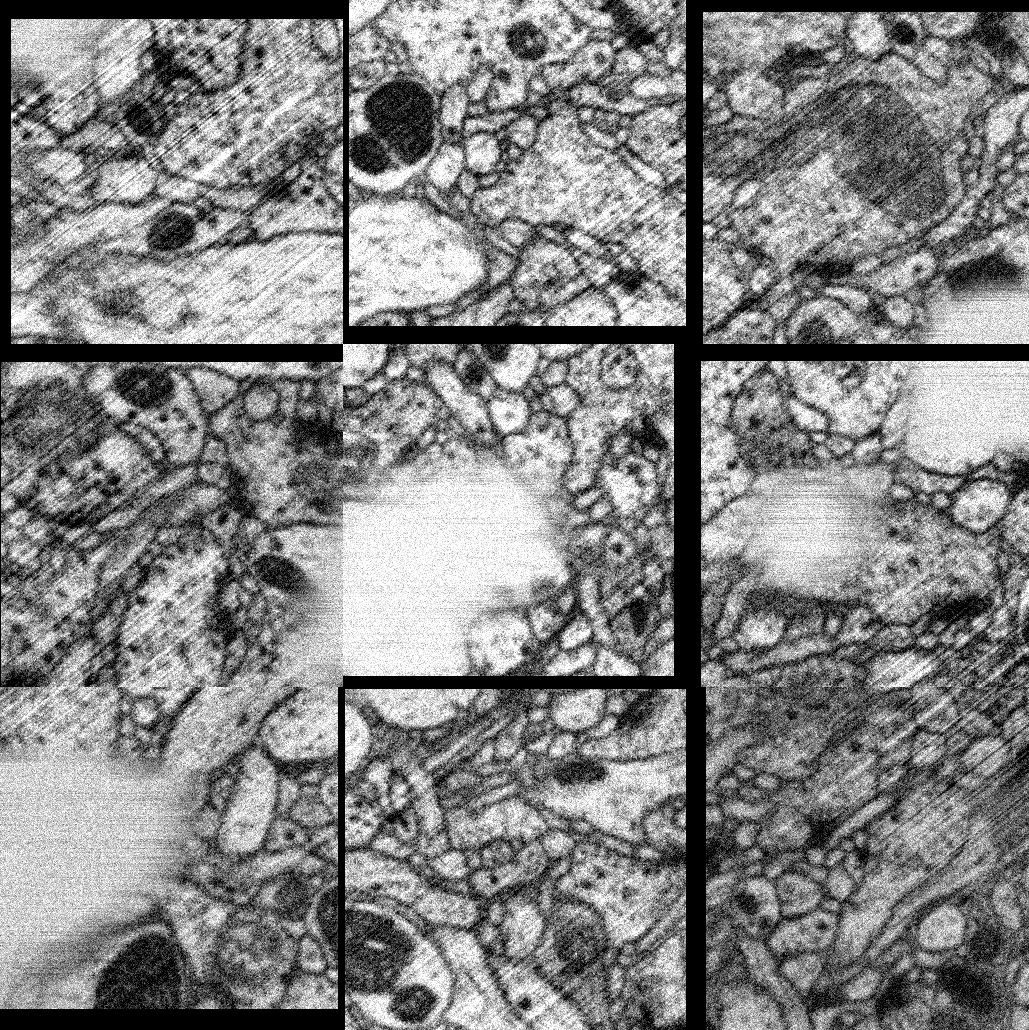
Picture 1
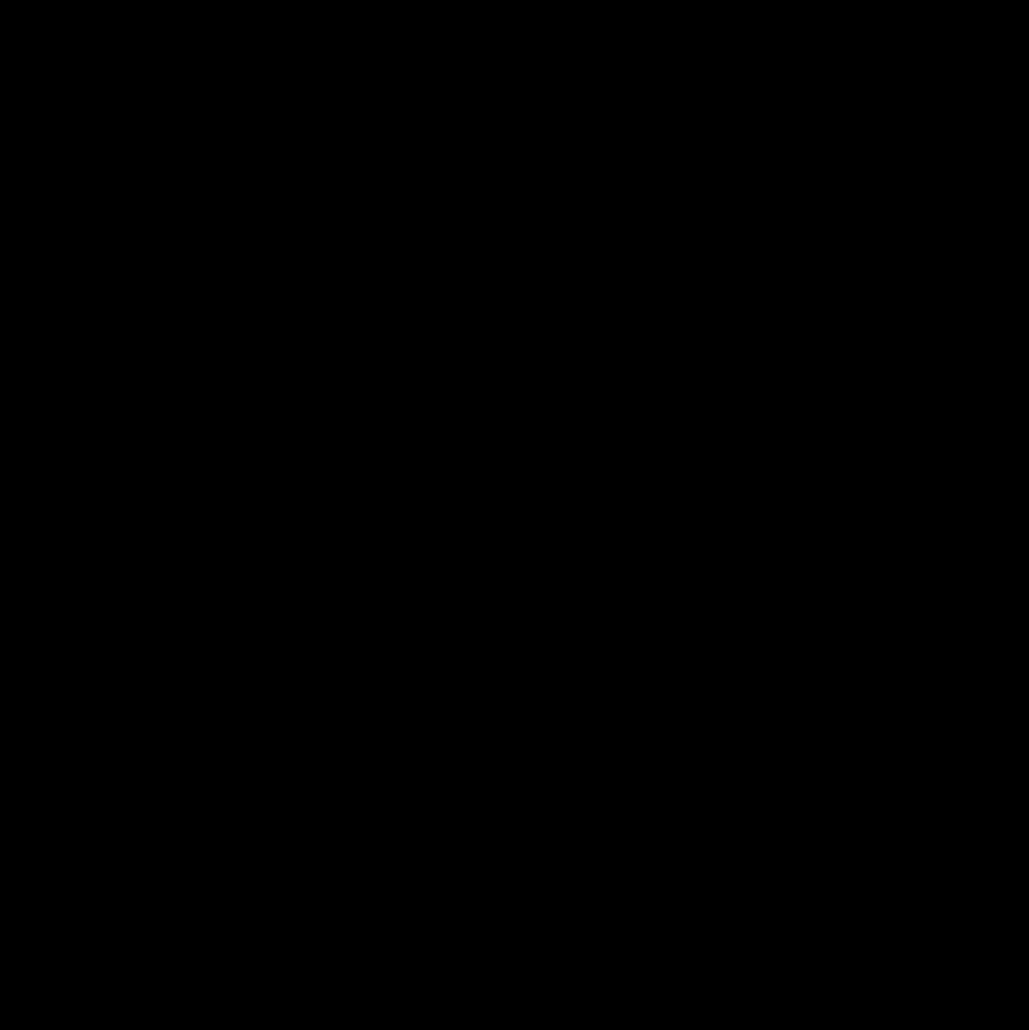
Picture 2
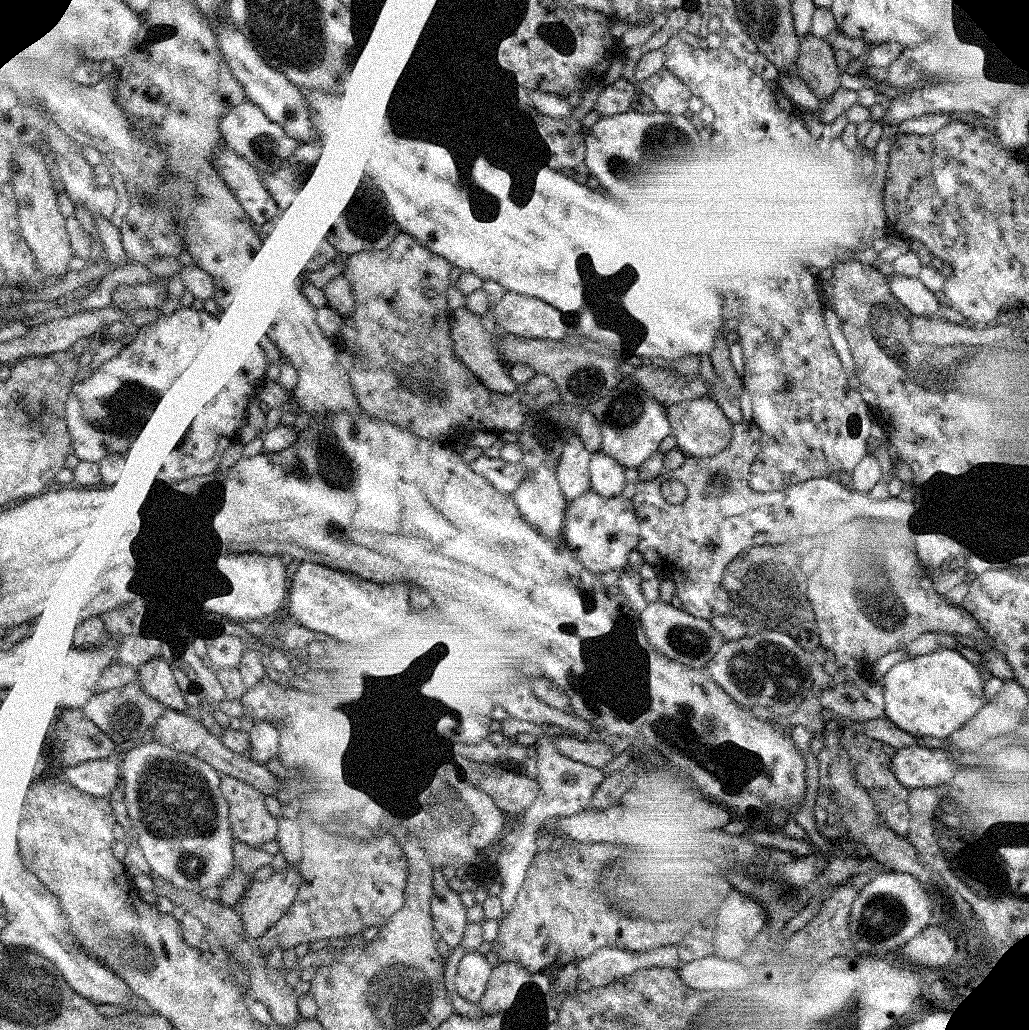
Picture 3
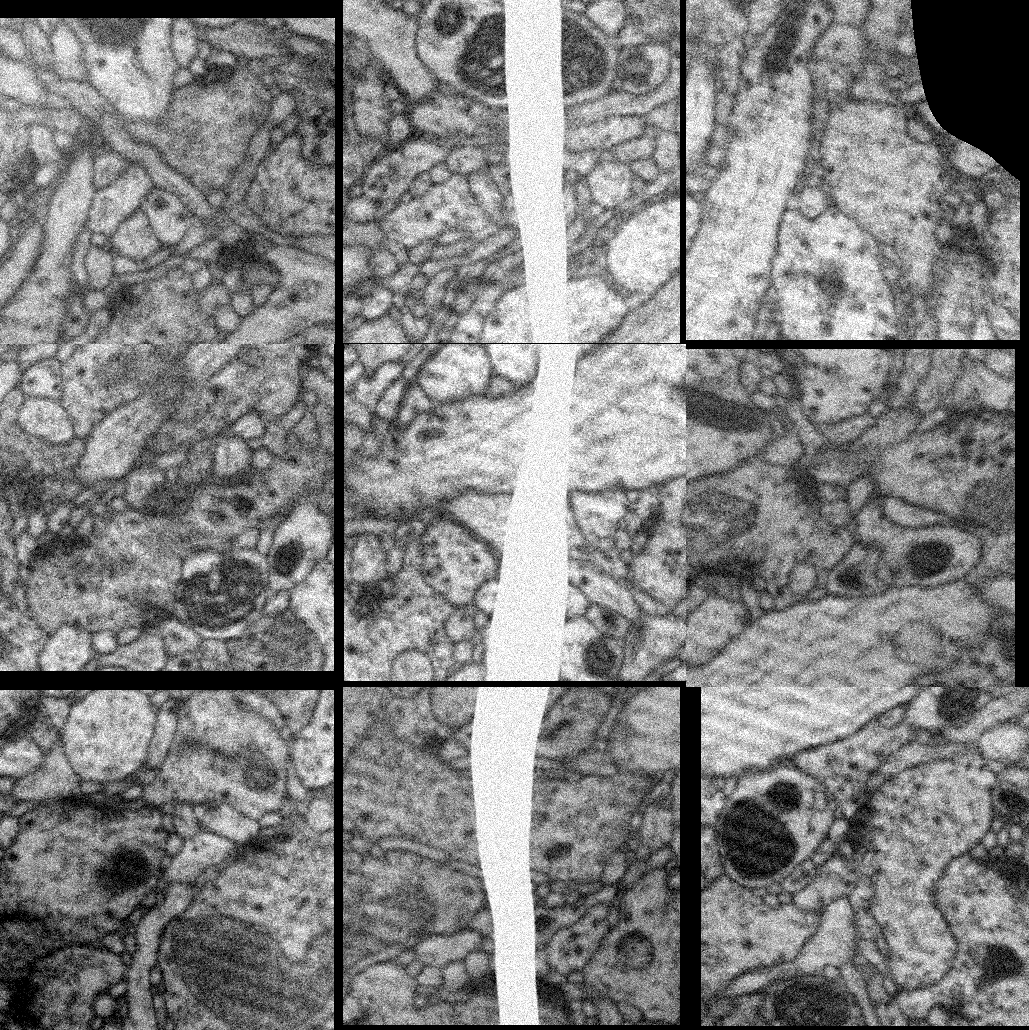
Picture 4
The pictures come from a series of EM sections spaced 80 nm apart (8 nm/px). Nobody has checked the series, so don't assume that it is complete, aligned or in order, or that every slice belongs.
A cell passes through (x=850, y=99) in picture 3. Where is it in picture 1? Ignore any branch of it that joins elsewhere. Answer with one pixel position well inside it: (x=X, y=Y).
(x=510, y=23)

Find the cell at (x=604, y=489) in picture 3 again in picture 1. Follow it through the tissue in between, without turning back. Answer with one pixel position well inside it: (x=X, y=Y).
(x=509, y=411)

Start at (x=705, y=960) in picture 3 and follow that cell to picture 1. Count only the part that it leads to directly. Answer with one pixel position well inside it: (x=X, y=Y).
(x=987, y=755)

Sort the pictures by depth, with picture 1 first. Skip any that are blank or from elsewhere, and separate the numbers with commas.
1, 4, 3

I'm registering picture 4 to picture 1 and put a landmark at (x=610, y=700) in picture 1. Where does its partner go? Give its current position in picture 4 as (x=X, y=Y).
(x=354, y=358)

